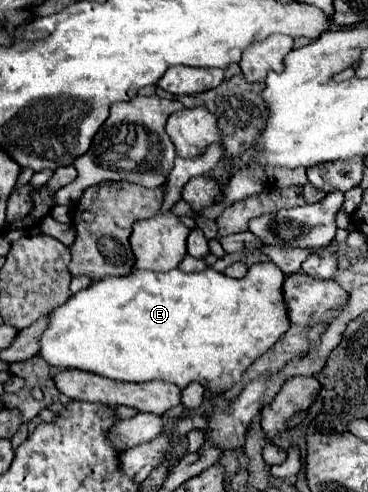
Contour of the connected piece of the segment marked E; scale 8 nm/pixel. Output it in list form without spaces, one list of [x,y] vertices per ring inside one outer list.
[[[258,262],[252,264],[248,268],[248,274],[240,280],[230,278],[222,272],[216,272],[212,268],[206,268],[202,272],[196,274],[184,274],[178,268],[170,270],[170,272],[150,272],[150,270],[138,270],[132,272],[128,276],[108,276],[102,278],[98,282],[92,282],[88,288],[80,290],[78,294],[72,294],[66,304],[54,308],[50,312],[50,328],[42,334],[40,338],[40,356],[56,368],[64,369],[79,369],[86,370],[86,372],[94,372],[98,376],[104,378],[112,378],[112,380],[122,380],[122,382],[146,382],[146,380],[164,380],[164,382],[172,382],[178,388],[186,388],[190,382],[200,382],[204,388],[210,388],[212,398],[220,396],[222,392],[226,392],[230,388],[230,384],[236,384],[242,380],[244,372],[248,370],[248,366],[262,356],[268,348],[272,348],[272,344],[276,344],[276,340],[288,330],[288,308],[284,308],[284,294],[280,292],[284,284],[284,272],[272,264],[272,262]]]

